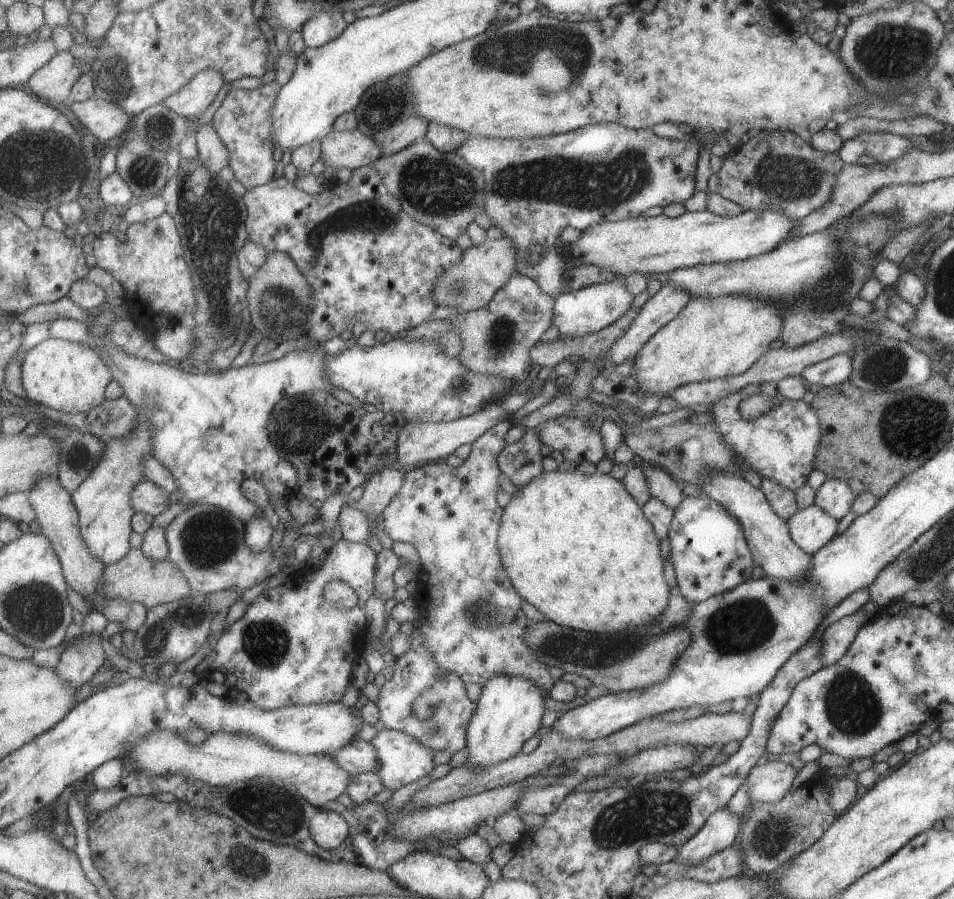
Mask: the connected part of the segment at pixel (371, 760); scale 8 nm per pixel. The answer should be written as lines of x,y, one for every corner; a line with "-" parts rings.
362,738
353,741
341,749
335,756
336,761
350,774
376,773
379,766
379,755
373,742
364,741

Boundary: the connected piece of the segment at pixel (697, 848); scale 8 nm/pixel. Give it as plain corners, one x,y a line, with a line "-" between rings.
727,806
724,809
718,810
715,814
712,814
704,827
686,843
683,843
677,849
676,858
684,860
684,862
693,863
694,865
700,865
705,862
712,855
732,847
738,842
738,834
740,832
741,822
738,817
733,816

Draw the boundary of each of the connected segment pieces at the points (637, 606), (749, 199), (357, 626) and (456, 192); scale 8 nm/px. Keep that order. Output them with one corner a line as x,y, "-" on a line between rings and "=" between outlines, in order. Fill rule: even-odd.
545,472
505,508
500,547
511,580
523,598
550,621
586,633
616,633
652,624
668,606
673,590
664,577
661,542
643,508
621,481
609,474
=
788,131
782,134
774,132
770,138
757,136
749,140
747,144
734,148
728,157
722,160
719,194
739,205
744,211
783,211
791,219
798,220
808,217
812,212
824,207
830,199
835,178
845,163
836,153
824,153
815,150
811,142
805,142
794,132
=
345,538
338,541
337,544
330,549
328,560
326,560
320,568
316,569
316,566
309,567
308,565
303,565
303,567
297,569
295,568
292,570
292,574
286,583
277,588
268,589
256,598
249,606
247,613
236,623
231,623
228,626
225,634
219,639
217,645
213,647
210,655
197,666
195,672
200,677
200,680
205,678
223,683
231,689
232,693
240,696
245,695
265,710
274,711
294,705
309,706
323,703
340,703
348,693
348,688
355,684
355,667
361,662
362,658
364,658
362,644
363,641
367,639
367,633
370,630
370,618
366,611
366,604
372,599
372,596
375,596
378,567
379,554
376,554
376,550
374,550
370,544
356,543
-
336,580
345,581
356,588
360,598
358,606
355,608
343,608
326,599
326,588
328,584
=
427,140
416,142
403,152
385,155
374,166
386,180
389,189
393,190
397,198
401,200
404,209
415,220
438,230
453,240
459,240
468,230
468,226
475,222
476,216
484,213
487,208
486,174
475,168
460,154
441,152

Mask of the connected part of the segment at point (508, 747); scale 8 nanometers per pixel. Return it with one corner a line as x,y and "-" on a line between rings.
499,675
495,678
492,678
486,687
483,687
483,694
480,698
480,700
477,702
479,705
479,708
476,712
476,715
472,718
471,726
469,727
469,759
468,761
471,762
472,765
477,765
478,767
483,767
484,769
490,769
494,765
500,765
504,762
507,762
508,760
511,760
512,758
515,758
517,755
520,755
522,753
522,748
524,748
524,744
530,740
530,738
534,738
538,732
540,732
540,729
543,727
542,722
544,722
544,716
546,716
546,698
550,697
550,695
544,695
543,691
531,680
521,677
514,677
511,675

